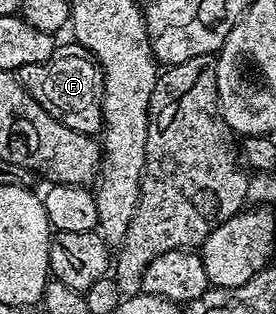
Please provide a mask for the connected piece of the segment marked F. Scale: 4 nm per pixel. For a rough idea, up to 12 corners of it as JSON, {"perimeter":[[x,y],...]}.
{"perimeter":[[69,42],[18,69],[62,126],[104,127],[104,74]]}

